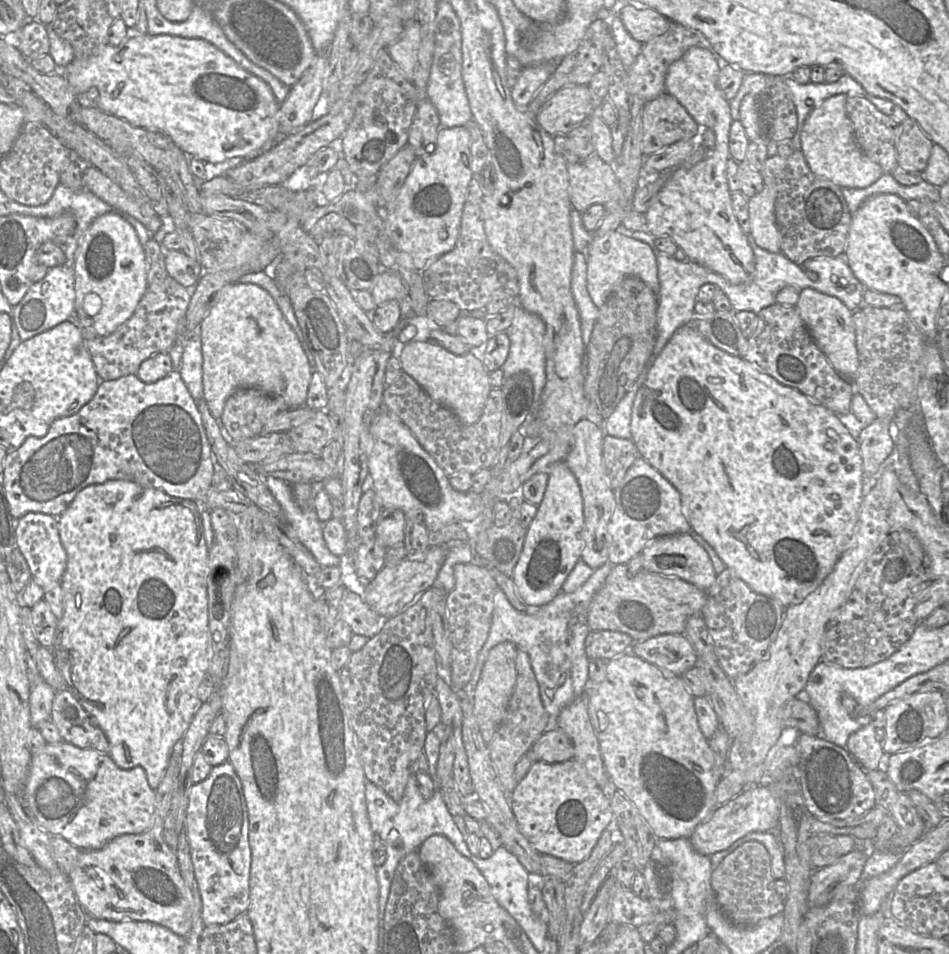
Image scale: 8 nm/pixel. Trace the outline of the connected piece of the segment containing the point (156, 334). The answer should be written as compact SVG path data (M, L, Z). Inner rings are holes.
M167 276L159 283L148 285L132 316L107 336L99 336L93 328L90 317L78 317L75 313L70 319L81 331L87 350L96 372L102 381L116 380L127 375L136 375L141 363L156 353L168 353L183 331L183 323L192 296L192 288L187 288L172 277Z

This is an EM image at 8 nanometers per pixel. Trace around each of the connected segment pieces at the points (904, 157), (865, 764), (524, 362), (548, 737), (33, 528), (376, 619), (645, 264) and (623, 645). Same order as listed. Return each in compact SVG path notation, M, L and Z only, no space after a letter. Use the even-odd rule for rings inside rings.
M908 117L900 124L897 165L906 170L923 172L927 167L933 144L917 121Z
M869 724L850 735L846 749L865 771L878 769L884 755L882 744L875 738L875 728Z
M519 305L512 325L505 332L510 338L510 350L501 370L505 379L519 372L530 375L537 412L546 384L545 323Z
M561 729L545 730L531 748L534 761L560 763L571 760L574 746L571 739Z
M38 512L25 514L16 523L16 545L24 556L35 583L42 588L62 584L67 565L67 553L60 538L56 517Z
M349 590L345 591L341 599L338 618L347 623L354 634L367 638L378 634L386 622L360 595Z
M618 231L593 236L587 247L587 289L594 304L602 307L614 289L625 277L638 277L657 295L659 279L656 256L651 247L642 241L627 237Z
M590 631L585 639L585 653L588 659L611 660L623 654L633 644L633 639L623 632Z

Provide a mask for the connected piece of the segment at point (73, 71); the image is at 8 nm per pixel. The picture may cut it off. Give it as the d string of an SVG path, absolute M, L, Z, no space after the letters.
M148 34L127 37L118 46L103 46L86 60L74 59L64 68L58 69L56 73L63 75L77 97L79 94L84 94L89 88L96 87L98 90L98 97L93 108L98 108L104 113L125 120L134 127L160 131L166 134L172 142L189 157L197 158L203 162L221 163L233 158L253 159L271 149L278 140L284 139L279 138L278 113L280 103L275 99L270 87L258 77L239 67L221 50L201 39L188 39L169 35L153 36Z

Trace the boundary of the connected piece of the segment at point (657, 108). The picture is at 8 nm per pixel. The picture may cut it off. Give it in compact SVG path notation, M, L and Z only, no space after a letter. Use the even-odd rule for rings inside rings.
M667 92L645 103L642 115L642 151L647 157L678 142L696 140L698 124Z

